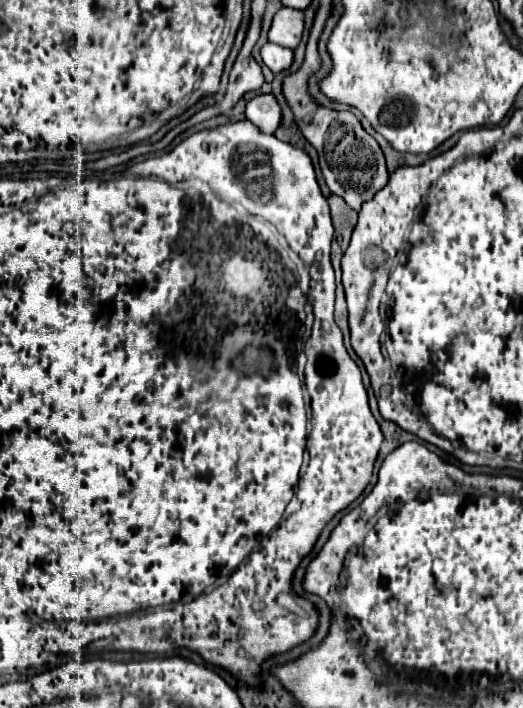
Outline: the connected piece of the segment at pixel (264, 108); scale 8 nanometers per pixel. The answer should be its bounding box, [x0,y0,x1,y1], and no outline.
[245,94,281,134]

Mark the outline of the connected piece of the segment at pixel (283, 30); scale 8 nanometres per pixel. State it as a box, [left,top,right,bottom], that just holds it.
[269,8,305,50]

